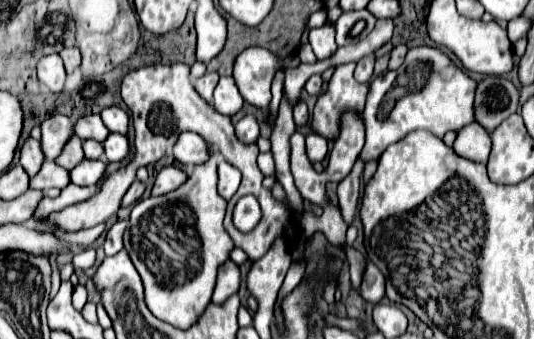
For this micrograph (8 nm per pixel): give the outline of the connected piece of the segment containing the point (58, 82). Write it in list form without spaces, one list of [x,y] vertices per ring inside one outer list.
[[[59,54],[43,56],[37,64],[37,74],[39,74],[41,84],[47,86],[51,92],[55,92],[55,94],[63,92],[67,72],[65,72],[65,66],[63,66],[63,60]]]

